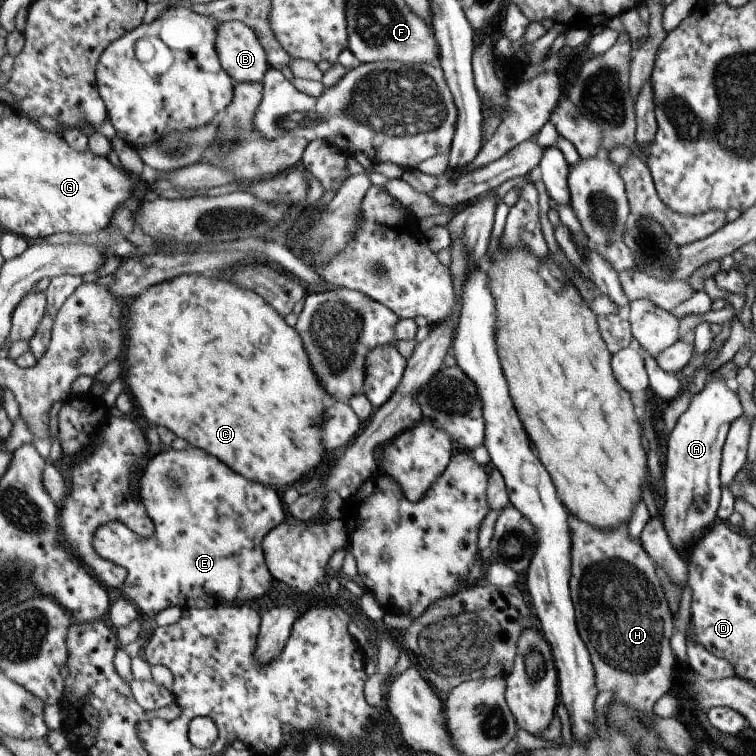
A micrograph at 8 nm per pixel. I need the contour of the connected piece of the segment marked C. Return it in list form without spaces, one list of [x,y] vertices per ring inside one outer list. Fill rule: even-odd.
[[[187,275],[171,280],[167,284],[155,285],[136,296],[129,305],[126,321],[126,346],[123,350],[125,389],[131,391],[143,410],[143,415],[151,424],[165,426],[177,437],[186,441],[189,446],[205,448],[206,452],[224,461],[229,468],[241,473],[247,480],[275,487],[281,492],[283,488],[297,486],[303,476],[317,470],[325,456],[330,457],[324,445],[324,416],[330,403],[333,402],[330,392],[318,378],[312,365],[304,340],[296,327],[291,327],[280,312],[270,305],[260,294],[244,289],[229,280],[220,280],[210,275]]]

